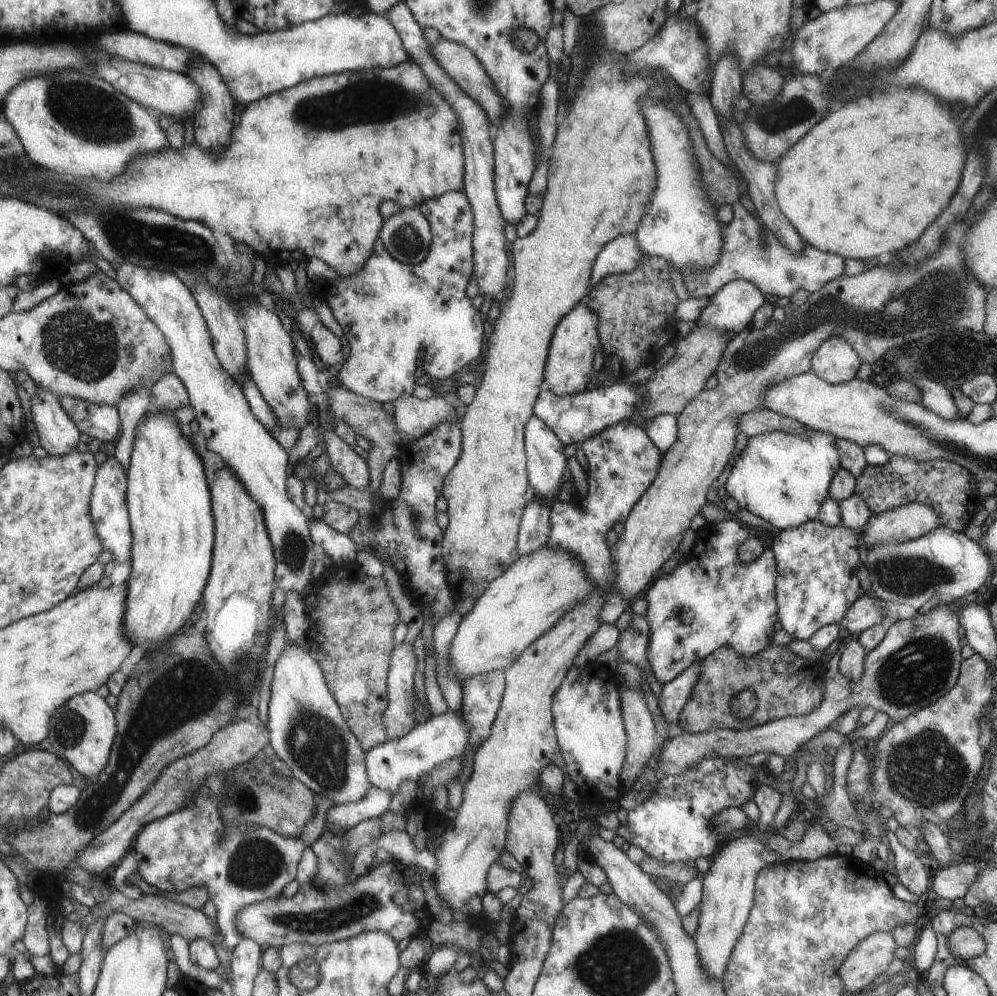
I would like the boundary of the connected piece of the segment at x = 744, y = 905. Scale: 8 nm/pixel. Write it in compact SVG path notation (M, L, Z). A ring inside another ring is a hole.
M744 832L742 836L734 839L727 838L711 858L710 870L703 878L698 929L693 938L702 958L702 968L710 978L716 980L723 979L734 946L737 946L738 938L741 938L742 930L745 930L749 920L750 910L753 910L753 905L756 904L758 874L766 866L784 860L780 854L760 844L760 840L750 834L754 832Z

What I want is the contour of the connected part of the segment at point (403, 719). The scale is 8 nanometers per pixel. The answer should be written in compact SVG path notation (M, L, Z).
M403 640L394 648L393 657L390 658L390 704L384 713L388 740L402 738L417 725L416 714L412 710L416 668L418 668L418 658L414 654L414 645Z

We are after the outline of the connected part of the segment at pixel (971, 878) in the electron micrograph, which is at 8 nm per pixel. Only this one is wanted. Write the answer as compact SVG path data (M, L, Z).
M959 859L958 862L943 866L943 869L937 872L931 883L932 888L939 898L952 901L956 898L964 898L970 886L976 882L978 872L980 872L978 866Z

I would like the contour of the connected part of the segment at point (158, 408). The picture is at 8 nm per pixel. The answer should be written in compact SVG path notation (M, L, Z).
M166 373L150 388L150 409L156 412L172 413L190 404L189 394L176 373Z

